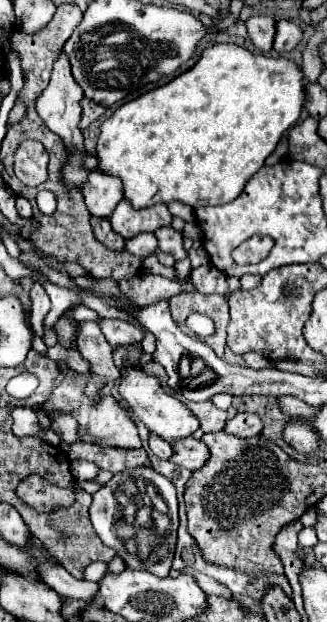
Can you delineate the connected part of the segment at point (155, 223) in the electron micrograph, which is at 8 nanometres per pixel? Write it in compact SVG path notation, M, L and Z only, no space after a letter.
M123 199L117 205L117 209L113 211L109 221L111 221L111 227L117 235L121 235L123 239L131 239L139 233L145 233L145 231L155 233L159 227L171 225L171 219L173 219L173 215L169 213L165 203L137 211L129 205L129 201Z

